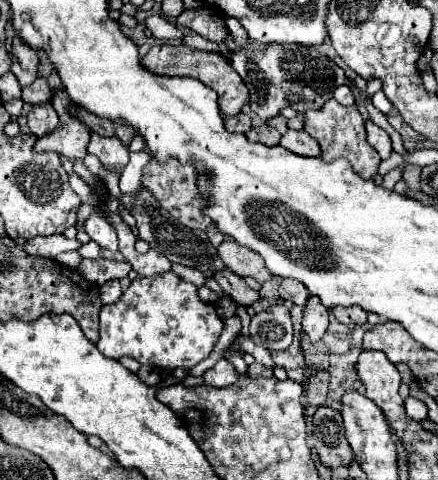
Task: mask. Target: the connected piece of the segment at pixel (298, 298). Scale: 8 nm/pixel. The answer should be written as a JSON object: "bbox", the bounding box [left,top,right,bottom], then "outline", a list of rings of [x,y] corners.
{"bbox":[278,279,308,307],"outline":[[[282,279],[278,293],[280,293],[282,299],[292,301],[292,303],[296,303],[296,305],[300,305],[300,307],[304,307],[306,301],[308,301],[308,289],[304,289],[304,285],[302,285],[300,281]]]}

